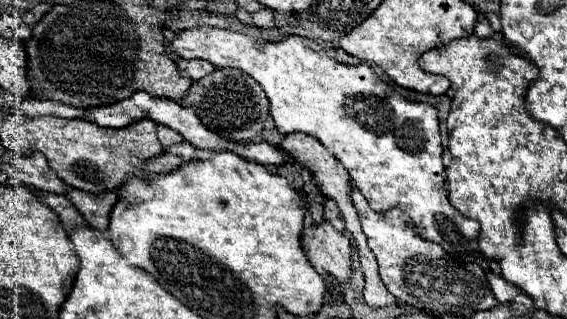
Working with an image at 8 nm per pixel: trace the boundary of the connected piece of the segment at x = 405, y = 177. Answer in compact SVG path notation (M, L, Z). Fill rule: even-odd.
M196 26L192 30L178 30L172 38L172 50L180 58L202 58L212 62L216 68L238 68L250 74L266 92L270 100L270 114L276 122L276 130L282 136L292 132L304 132L316 136L348 170L352 184L368 200L370 208L376 212L386 212L390 208L402 208L414 222L416 230L424 240L440 244L450 256L472 262L472 242L474 230L472 220L458 214L450 204L446 192L446 176L442 164L442 142L438 128L438 110L432 104L408 102L398 92L390 90L368 64L340 64L330 58L314 40L290 34L278 42L256 40L248 34L236 30L222 30L214 26Z

